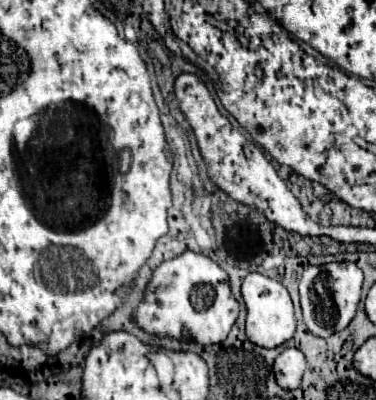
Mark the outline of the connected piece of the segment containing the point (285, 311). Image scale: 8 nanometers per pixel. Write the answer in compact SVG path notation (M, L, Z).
M250 273L244 283L242 283L242 299L246 305L246 335L248 341L272 349L278 347L286 341L292 339L294 331L296 331L296 319L294 319L294 307L292 307L292 299L286 291L286 287L266 275L260 273Z

